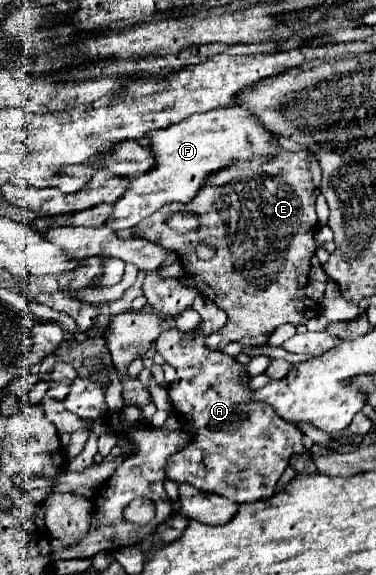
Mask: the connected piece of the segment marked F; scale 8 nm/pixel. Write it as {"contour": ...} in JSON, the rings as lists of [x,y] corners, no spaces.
{"contour":[[[220,107],[206,113],[196,113],[176,125],[152,131],[148,133],[148,145],[144,149],[152,153],[156,165],[146,173],[124,177],[128,181],[126,193],[114,203],[114,211],[104,225],[114,231],[136,227],[164,203],[188,203],[210,173],[228,167],[236,159],[252,159],[256,155],[272,157],[276,147],[278,145],[272,143],[272,133],[260,127],[260,123],[240,107]]]}

